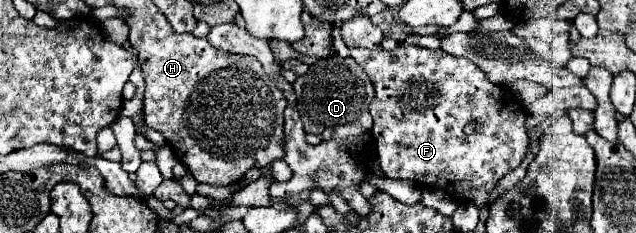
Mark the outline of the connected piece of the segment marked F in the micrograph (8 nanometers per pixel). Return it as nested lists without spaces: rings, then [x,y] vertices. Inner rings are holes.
[[[402,45],[394,51],[384,49],[350,49],[350,57],[364,67],[374,83],[376,97],[370,105],[370,115],[374,119],[372,137],[376,139],[376,155],[380,167],[388,179],[408,179],[418,185],[438,187],[460,199],[460,183],[464,199],[474,199],[478,207],[484,207],[488,193],[494,185],[510,171],[520,167],[528,151],[528,135],[524,131],[526,111],[520,99],[506,87],[494,85],[488,77],[472,63],[462,57],[452,57],[442,49],[424,49],[418,45]],[[476,121],[476,133],[464,133],[464,125]]]

